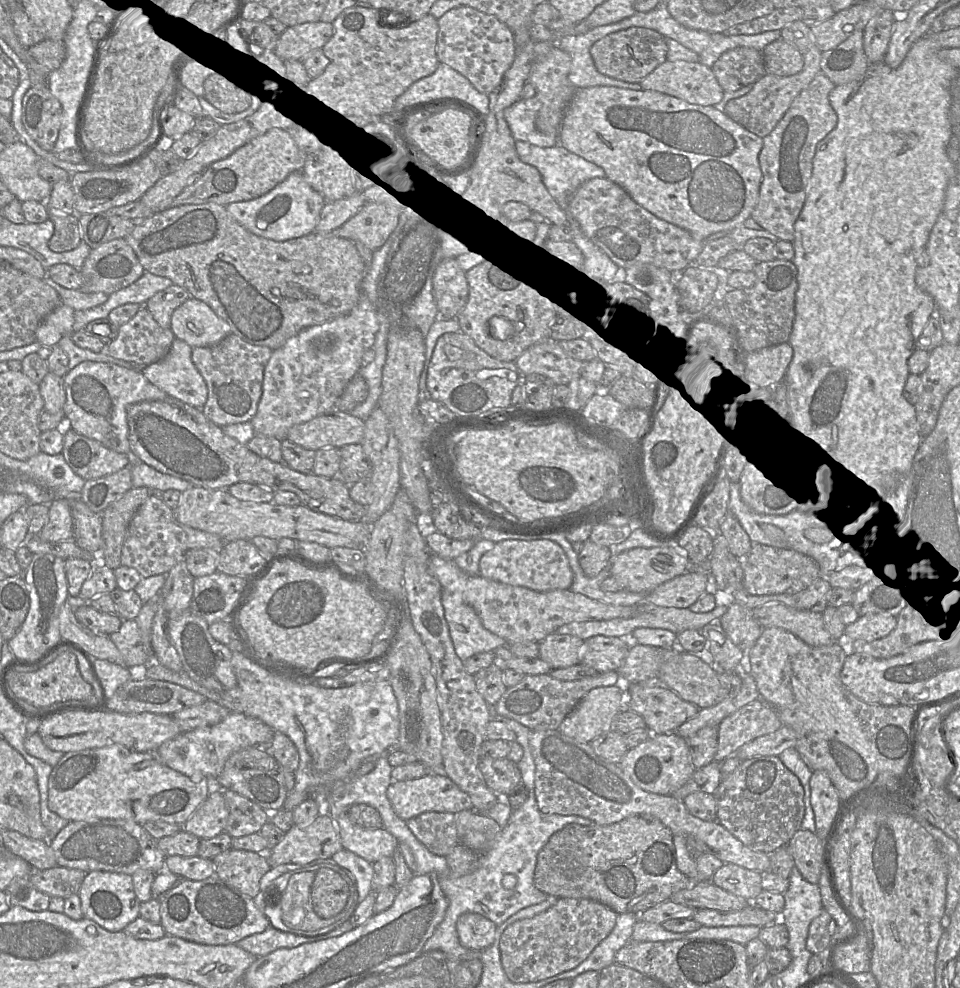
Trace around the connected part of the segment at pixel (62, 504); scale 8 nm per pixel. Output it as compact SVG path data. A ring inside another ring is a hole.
M65 498L53 500L49 505L49 520L38 536L46 542L74 540L73 519Z

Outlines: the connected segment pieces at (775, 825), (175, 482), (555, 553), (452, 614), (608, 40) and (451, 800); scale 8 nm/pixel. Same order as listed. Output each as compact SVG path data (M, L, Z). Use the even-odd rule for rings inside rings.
M756 756L742 761L732 773L723 776L713 795L717 821L751 850L771 853L786 846L801 829L804 789L778 756Z
M142 462L132 464L130 469L132 474L132 485L135 488L147 487L157 493L174 489L182 493L193 486L185 480L161 473Z
M547 539L502 540L495 543L480 559L479 575L509 585L526 587L535 591L570 589L573 572L562 547Z
M442 591L442 606L455 653L461 661L482 652L493 652L506 641L487 630L472 607L459 595Z
M630 27L596 41L590 53L597 70L608 77L629 83L640 83L656 67L667 60L668 47L659 32L643 27Z
M429 773L421 778L407 781L393 781L387 789L387 797L394 812L407 821L425 812L458 813L473 808L470 797L447 775Z

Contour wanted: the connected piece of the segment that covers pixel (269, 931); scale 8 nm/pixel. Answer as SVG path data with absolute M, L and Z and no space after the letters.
M348 920L343 922L337 929L326 934L304 937L269 926L265 931L247 936L235 944L254 956L259 957L281 948L295 948L302 944L335 938L349 932L353 928L353 924Z

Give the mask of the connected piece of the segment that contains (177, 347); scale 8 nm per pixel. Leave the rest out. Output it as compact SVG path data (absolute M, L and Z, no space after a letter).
M175 338L168 354L143 368L145 378L168 396L202 409L208 397L205 380L192 361L192 347Z

